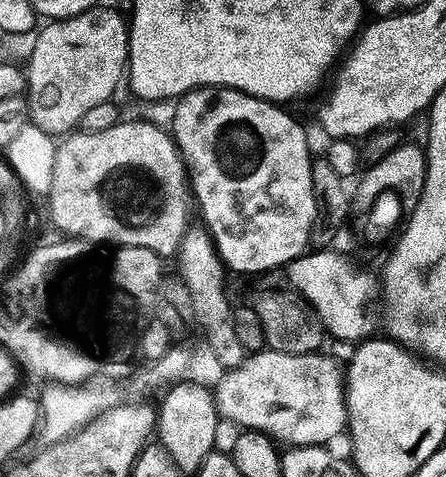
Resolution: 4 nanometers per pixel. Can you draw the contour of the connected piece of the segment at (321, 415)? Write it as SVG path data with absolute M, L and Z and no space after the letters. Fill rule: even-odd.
M264 351L265 353L255 352L248 358L248 361L238 369L228 370L224 374L225 378L222 379L218 385L215 385L215 396L217 399L217 409L226 422L229 421L233 425L241 425L242 430L252 431L255 433L266 433L267 436L272 437L278 443L284 443L289 447L300 447L303 445L320 445L322 447L332 446L333 440L336 437L346 436L349 426L349 402L347 400L347 373L333 357L325 357L321 353L308 353L307 355L291 355L290 353L274 353L272 351Z

